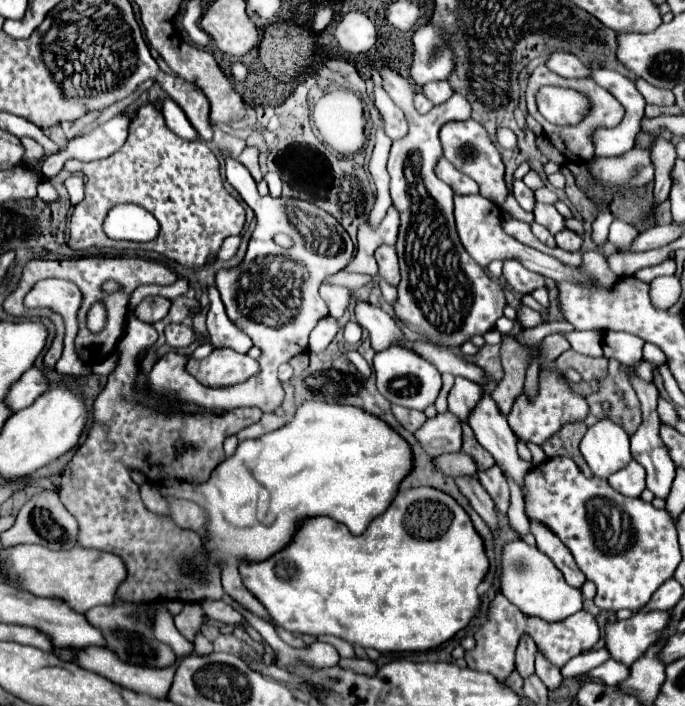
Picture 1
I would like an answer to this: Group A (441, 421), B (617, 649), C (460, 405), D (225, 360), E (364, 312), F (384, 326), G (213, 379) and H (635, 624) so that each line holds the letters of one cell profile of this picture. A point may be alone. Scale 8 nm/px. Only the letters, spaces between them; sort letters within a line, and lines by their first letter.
A
B H
C
D G
E F

